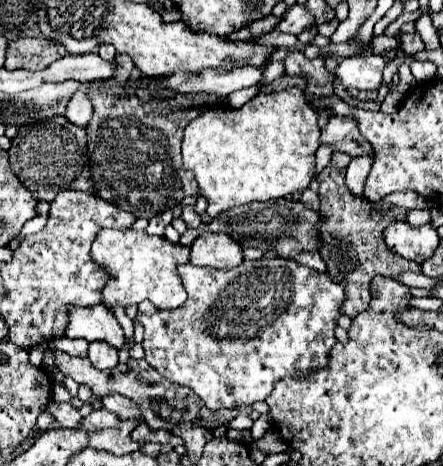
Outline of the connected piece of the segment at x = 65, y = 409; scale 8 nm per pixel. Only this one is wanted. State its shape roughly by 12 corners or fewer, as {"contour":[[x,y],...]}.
{"contour":[[49,402],[47,410],[59,426],[77,426],[83,418],[73,404]]}

